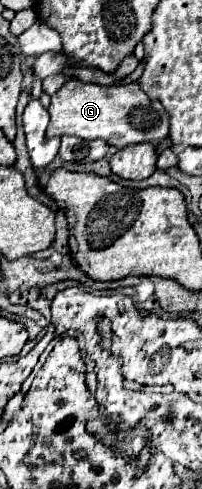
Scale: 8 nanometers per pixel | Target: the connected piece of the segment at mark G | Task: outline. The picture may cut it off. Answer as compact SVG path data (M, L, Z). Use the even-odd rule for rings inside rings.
M66 79L66 83L54 93L48 107L50 125L48 137L76 135L80 139L102 139L104 143L122 149L128 145L150 141L158 145L168 139L168 111L160 101L148 99L138 83L126 83L118 87L104 87L96 83L84 83L80 79Z

